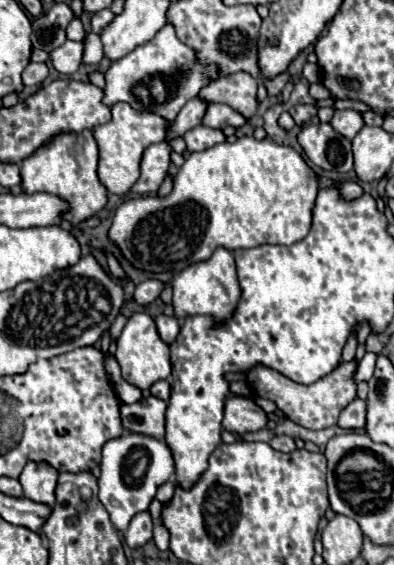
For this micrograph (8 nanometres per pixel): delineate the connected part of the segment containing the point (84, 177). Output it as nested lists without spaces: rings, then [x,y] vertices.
[[[86,130],[80,136],[60,134],[22,162],[20,168],[22,188],[24,192],[48,192],[60,196],[70,206],[70,210],[66,210],[62,218],[72,224],[78,224],[96,216],[106,206],[108,200],[106,188],[98,180],[96,166],[98,166],[98,146],[90,130]]]

